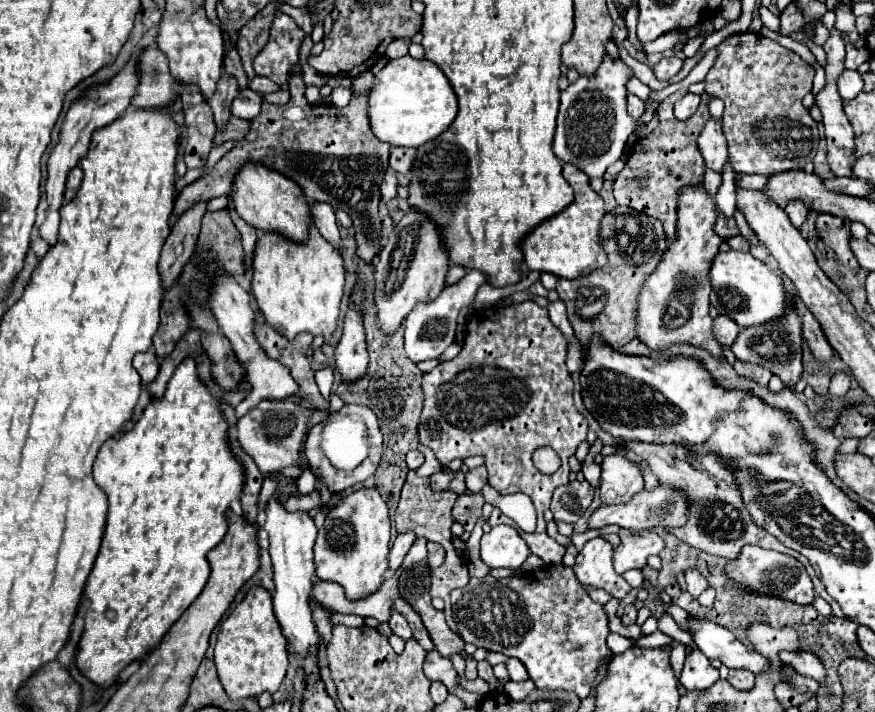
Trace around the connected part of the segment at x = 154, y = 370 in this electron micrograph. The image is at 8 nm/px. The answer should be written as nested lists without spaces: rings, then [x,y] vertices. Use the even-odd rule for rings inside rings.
[[[151,351],[137,353],[135,359],[133,359],[133,365],[141,375],[143,387],[147,387],[159,373],[159,357],[155,357],[155,353],[151,353]]]

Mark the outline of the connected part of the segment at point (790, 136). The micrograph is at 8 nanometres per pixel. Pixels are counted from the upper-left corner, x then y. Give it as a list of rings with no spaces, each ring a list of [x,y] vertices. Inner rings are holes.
[[[735,33],[717,45],[717,59],[705,77],[705,91],[723,99],[723,133],[729,145],[729,159],[735,173],[771,175],[779,171],[803,169],[813,161],[819,145],[819,129],[815,119],[803,107],[801,99],[813,87],[815,67],[803,61],[795,51],[759,33]]]

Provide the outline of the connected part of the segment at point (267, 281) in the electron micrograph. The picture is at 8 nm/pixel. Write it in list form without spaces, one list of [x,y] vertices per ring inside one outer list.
[[[315,227],[303,245],[291,243],[277,233],[265,233],[257,241],[253,259],[253,297],[267,325],[293,341],[299,333],[323,335],[329,341],[337,329],[345,269],[339,249],[329,245]]]

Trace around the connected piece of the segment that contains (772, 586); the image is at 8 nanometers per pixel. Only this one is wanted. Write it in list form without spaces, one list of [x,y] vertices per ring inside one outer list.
[[[745,545],[741,555],[727,565],[727,573],[735,581],[743,583],[743,587],[753,589],[755,593],[775,595],[781,599],[795,601],[799,605],[809,605],[815,597],[813,595],[813,583],[805,571],[805,567],[797,559],[783,555],[783,553],[777,553],[777,551],[767,551],[767,549],[761,549],[755,545]]]

